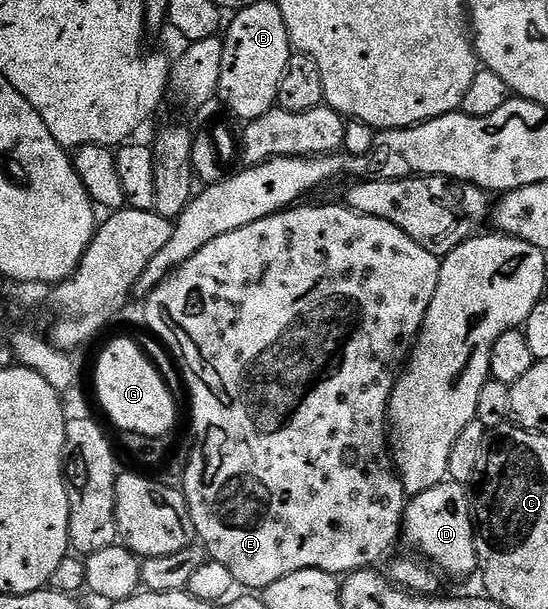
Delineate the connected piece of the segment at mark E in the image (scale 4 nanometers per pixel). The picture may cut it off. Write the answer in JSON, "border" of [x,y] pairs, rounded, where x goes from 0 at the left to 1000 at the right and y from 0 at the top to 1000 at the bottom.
{"border":[[[542,335],[524,345],[513,345],[507,351],[471,361],[464,368],[449,368],[449,374],[412,381],[405,388],[398,388],[398,394],[383,394],[383,401],[376,401],[376,407],[354,414],[354,420],[347,420],[347,427],[339,427],[339,433],[332,433],[305,456],[296,458],[285,470],[283,479],[261,491],[263,529],[299,560],[301,571],[321,586],[321,594],[328,599],[328,614],[336,619],[338,631],[343,632],[345,650],[350,652],[350,706],[358,711],[358,719],[354,718],[350,726],[350,747],[347,762],[339,768],[332,803],[339,828],[347,834],[356,882],[369,892],[378,915],[398,926],[412,926],[425,957],[453,972],[478,972],[487,962],[500,959],[500,952],[515,952],[515,946],[529,946],[529,939],[586,936],[597,943],[633,946],[644,943],[648,936],[670,936],[688,928],[686,921],[721,893],[723,883],[726,890],[734,877],[741,813],[737,798],[730,793],[730,780],[723,777],[723,767],[715,757],[708,658],[715,655],[715,639],[723,635],[723,622],[730,619],[734,603],[743,596],[745,583],[750,581],[752,570],[759,565],[759,555],[766,550],[766,540],[774,537],[777,512],[785,506],[785,493],[792,493],[792,473],[799,473],[799,453],[803,452],[805,425],[794,417],[777,414],[777,407],[770,407],[755,394],[748,394],[748,388],[741,388],[741,381],[734,381],[734,374],[695,358],[646,348],[628,335],[620,335],[620,338],[555,337],[562,335]]]}

